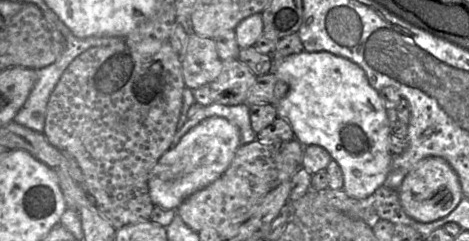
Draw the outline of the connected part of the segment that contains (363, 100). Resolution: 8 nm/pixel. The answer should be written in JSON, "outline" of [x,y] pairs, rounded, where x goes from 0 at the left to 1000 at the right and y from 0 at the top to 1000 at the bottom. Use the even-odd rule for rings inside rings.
{"outline":[[[646,212],[586,261],[576,299],[614,357],[610,394],[586,444],[591,481],[620,523],[629,577],[650,610],[682,606],[704,639],[729,705],[731,788],[742,813],[757,826],[791,813],[821,759],[832,714],[838,643],[829,618],[829,568],[836,535],[821,436],[808,386],[789,357],[776,295],[755,257],[701,216]]]}

